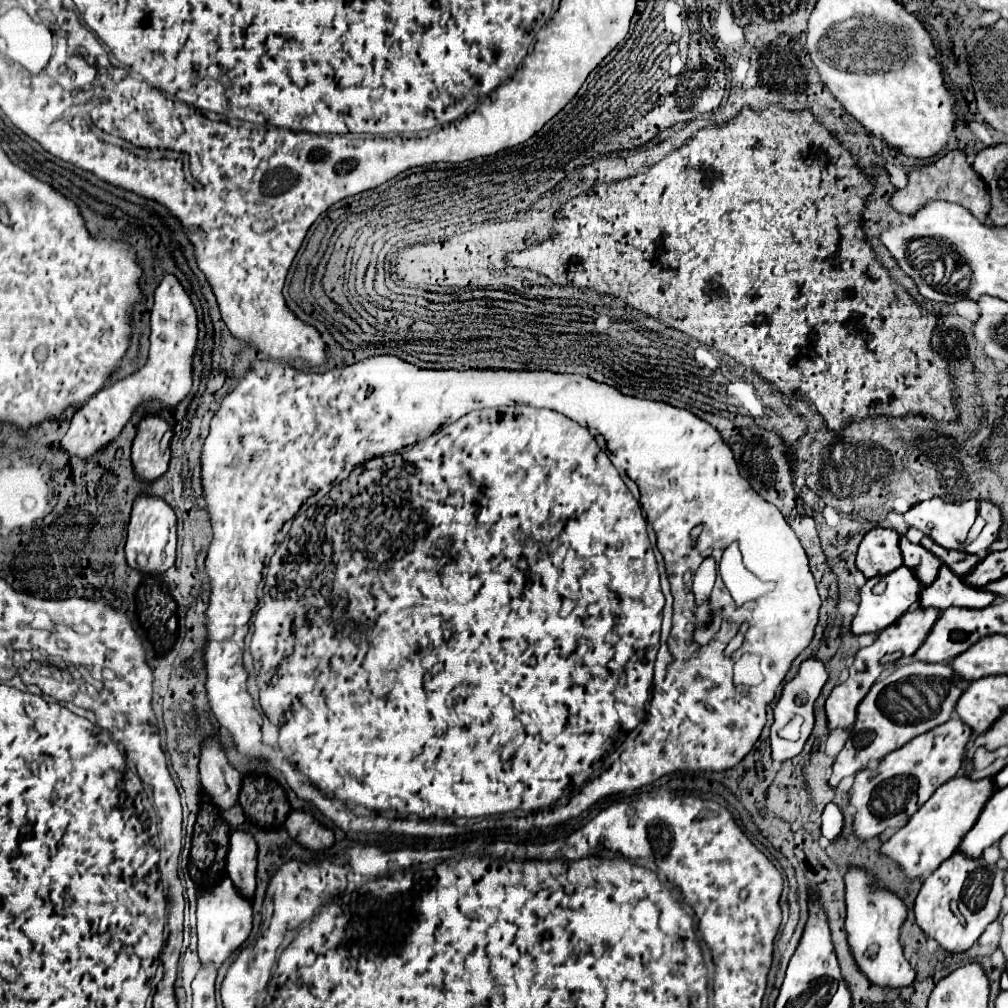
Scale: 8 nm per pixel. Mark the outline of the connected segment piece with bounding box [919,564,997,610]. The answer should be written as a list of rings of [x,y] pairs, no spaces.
[[[943,564],[937,580],[921,590],[919,604],[933,606],[939,610],[945,610],[949,606],[985,608],[985,606],[993,604],[995,600],[997,600],[997,594],[969,586],[963,578],[949,572],[949,568],[945,568],[945,564]]]

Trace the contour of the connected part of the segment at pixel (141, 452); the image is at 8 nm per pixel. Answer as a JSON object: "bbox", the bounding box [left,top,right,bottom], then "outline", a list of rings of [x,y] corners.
{"bbox":[131,414,169,480],"outline":[[[147,414],[137,426],[131,462],[143,480],[159,478],[169,466],[169,450],[161,450],[161,438],[167,430],[169,424],[157,414]]]}

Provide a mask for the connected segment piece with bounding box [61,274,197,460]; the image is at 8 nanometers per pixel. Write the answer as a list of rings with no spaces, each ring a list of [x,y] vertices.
[[[165,276],[155,290],[155,304],[151,310],[151,350],[147,366],[139,372],[117,380],[115,384],[93,394],[75,414],[67,434],[61,440],[61,446],[69,454],[77,454],[83,460],[89,460],[91,454],[105,448],[123,426],[131,420],[135,408],[143,400],[161,400],[169,408],[175,408],[191,390],[191,358],[197,344],[197,314],[185,294],[183,286],[175,276]]]

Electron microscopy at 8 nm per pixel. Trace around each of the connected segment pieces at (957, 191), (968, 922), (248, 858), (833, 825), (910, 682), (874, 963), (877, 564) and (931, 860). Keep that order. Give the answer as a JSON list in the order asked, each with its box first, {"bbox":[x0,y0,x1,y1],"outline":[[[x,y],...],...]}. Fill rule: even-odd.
[{"bbox":[891,150,989,224],"outline":[[[951,150],[943,158],[939,158],[937,162],[913,170],[909,174],[907,188],[905,190],[897,190],[893,194],[891,206],[897,212],[905,214],[905,216],[913,216],[919,208],[923,208],[925,204],[935,202],[935,200],[945,200],[945,202],[961,204],[963,208],[967,208],[983,224],[989,218],[989,190],[987,190],[985,182],[981,180],[981,176],[977,176],[977,172],[971,168],[971,164],[967,164],[965,154],[959,152],[959,150]]]},{"bbox":[915,856,1005,952],"outline":[[[951,856],[949,860],[945,860],[921,886],[921,892],[915,900],[915,916],[917,916],[917,924],[921,926],[921,930],[937,940],[945,950],[949,952],[963,952],[967,948],[973,946],[973,942],[983,934],[983,930],[999,916],[1001,912],[1001,900],[1005,898],[1005,870],[999,866],[993,866],[993,886],[985,886],[991,884],[989,876],[985,878],[989,870],[985,870],[985,862],[983,858],[977,860],[969,860],[969,856]],[[953,894],[959,894],[961,898],[961,916],[963,920],[959,920],[953,910],[949,908],[951,898],[955,898]]]},{"bbox":[227,830,257,898],"outline":[[[233,830],[229,836],[227,874],[237,890],[253,898],[255,894],[255,868],[257,868],[257,842],[245,830]]]},{"bbox":[821,802,843,842],"outline":[[[833,802],[825,806],[823,810],[823,824],[821,824],[821,834],[829,840],[835,842],[839,838],[843,830],[843,814],[839,810],[839,806],[835,806]]]},{"bbox":[829,660,969,786],"outline":[[[919,660],[899,666],[891,676],[877,680],[859,704],[853,732],[833,764],[829,784],[837,786],[845,776],[853,776],[865,770],[869,762],[881,760],[889,752],[907,744],[911,738],[929,732],[939,724],[945,724],[967,686],[969,682],[957,676],[951,664],[929,664]]]},{"bbox":[845,866,915,988],"outline":[[[849,866],[845,874],[847,886],[847,940],[853,950],[855,962],[859,970],[869,978],[871,984],[901,988],[909,986],[915,980],[915,970],[903,956],[903,948],[899,944],[899,928],[907,918],[905,902],[891,890],[873,886],[871,878],[859,866]]]},{"bbox":[857,528,903,578],"outline":[[[891,528],[869,530],[857,552],[857,568],[865,578],[885,576],[903,566],[903,556],[899,550],[899,534]]]},{"bbox":[881,776,997,880],"outline":[[[955,776],[945,786],[939,786],[935,790],[929,802],[911,816],[907,826],[903,826],[881,846],[881,852],[895,860],[909,880],[929,876],[945,858],[949,858],[957,850],[957,844],[961,844],[963,836],[973,828],[983,806],[995,794],[995,790],[997,788],[993,784],[993,778],[971,780],[967,776]]]}]

